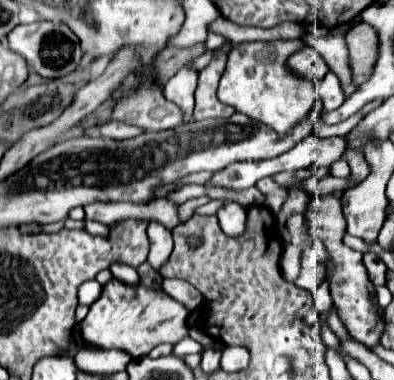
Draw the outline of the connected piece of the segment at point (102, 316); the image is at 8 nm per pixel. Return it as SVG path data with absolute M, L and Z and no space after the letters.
M110 280L102 296L90 306L88 316L82 320L82 338L86 344L100 350L122 350L132 358L146 356L154 346L162 342L176 344L188 334L186 326L188 310L164 292L154 292L138 286L126 286L118 280Z

